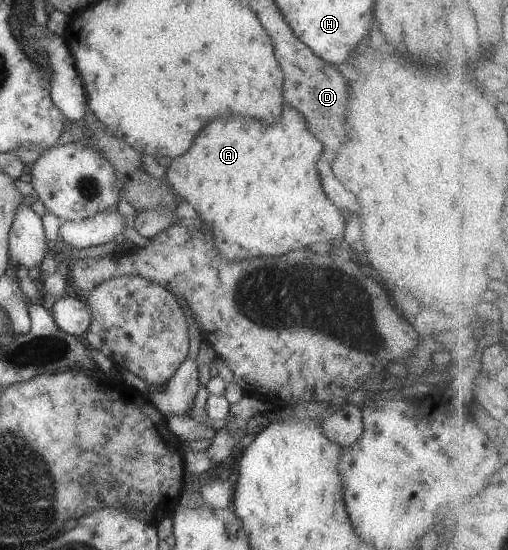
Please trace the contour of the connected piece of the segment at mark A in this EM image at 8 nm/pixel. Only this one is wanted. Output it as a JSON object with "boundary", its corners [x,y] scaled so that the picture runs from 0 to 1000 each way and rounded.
{"boundary":[[[563,200],[539,229],[524,229],[500,215],[425,215],[398,233],[362,280],[339,291],[325,324],[343,353],[354,356],[358,369],[368,371],[415,418],[423,453],[441,475],[547,467],[618,440],[677,447],[679,389],[644,358],[624,307],[626,289],[634,289],[640,269],[610,244],[587,202]]]}

